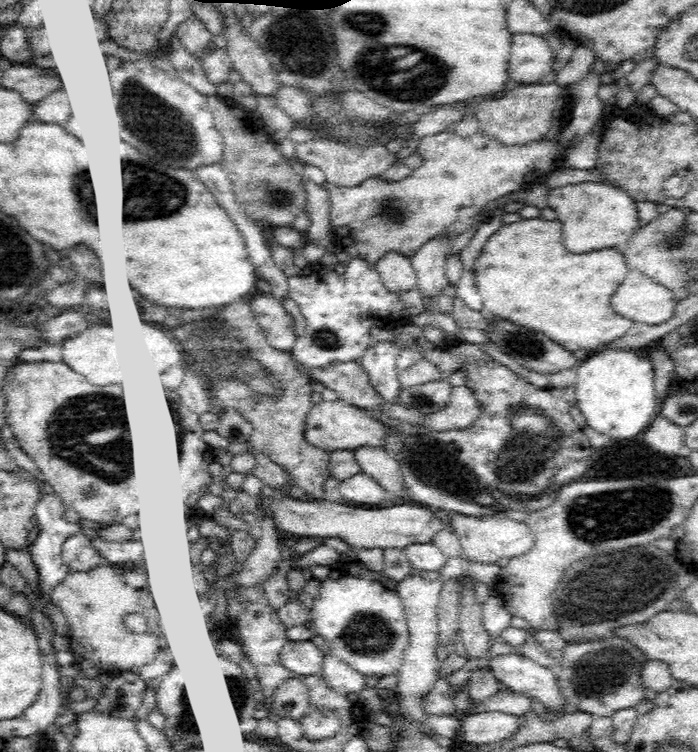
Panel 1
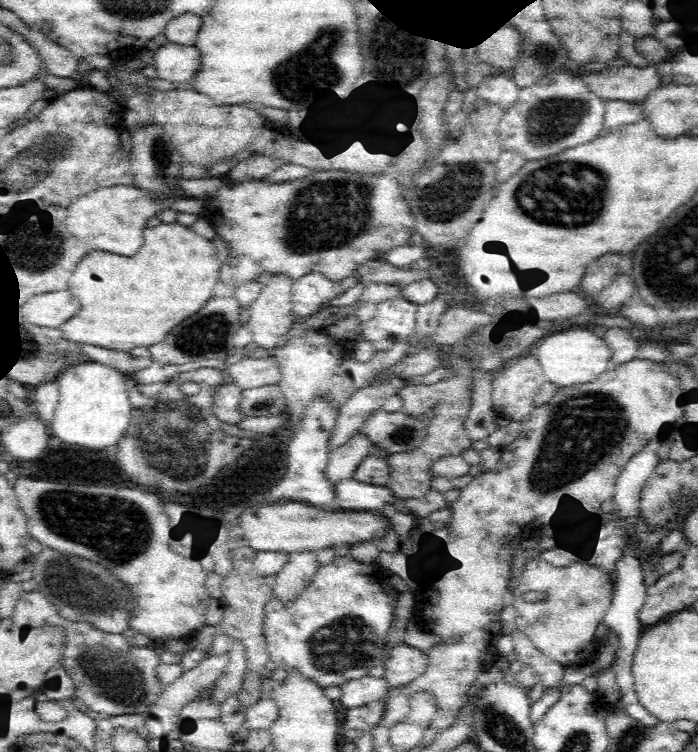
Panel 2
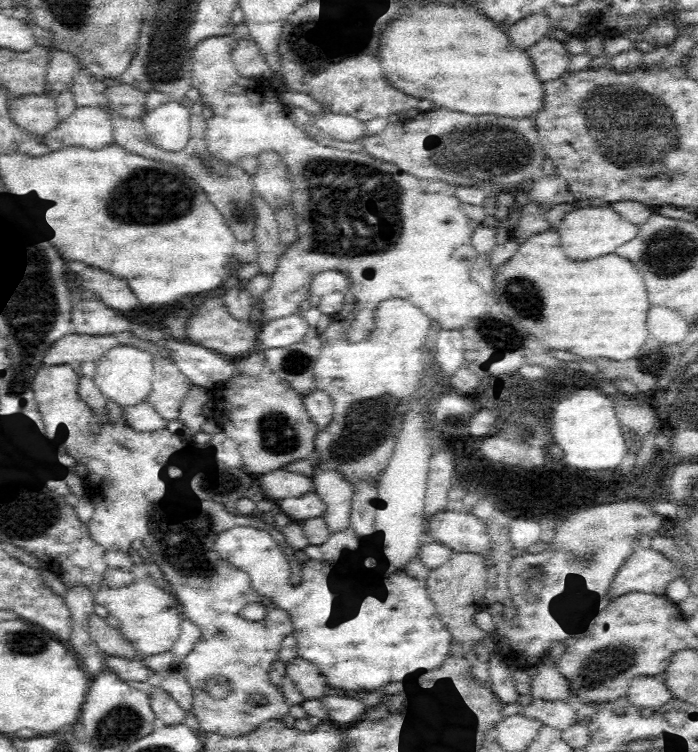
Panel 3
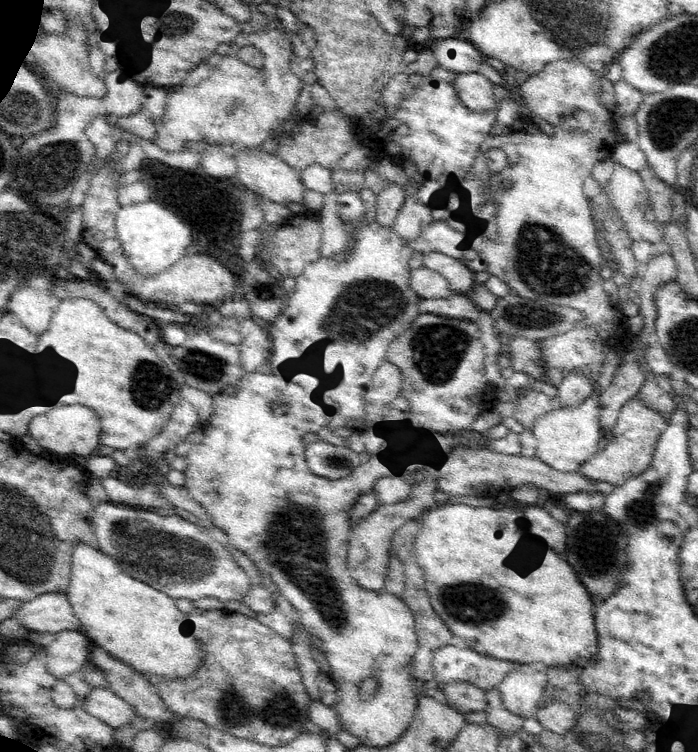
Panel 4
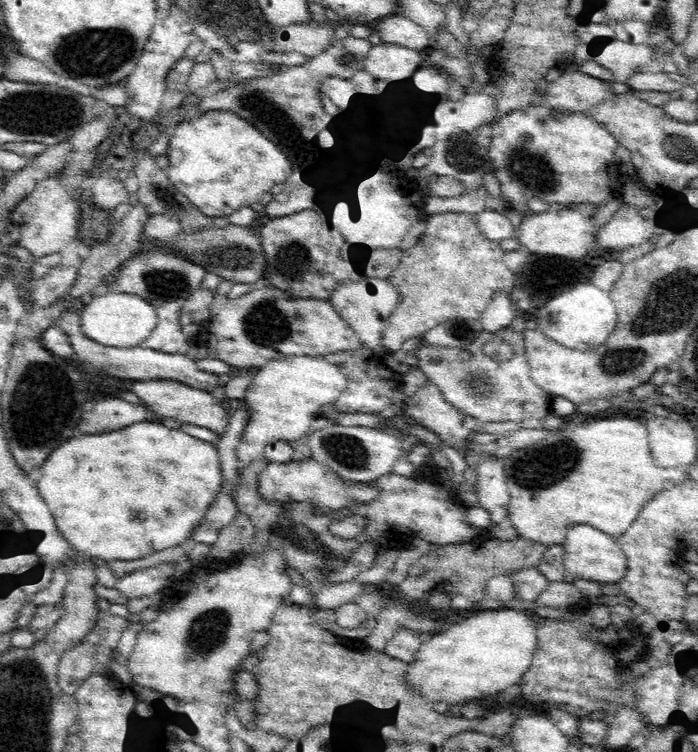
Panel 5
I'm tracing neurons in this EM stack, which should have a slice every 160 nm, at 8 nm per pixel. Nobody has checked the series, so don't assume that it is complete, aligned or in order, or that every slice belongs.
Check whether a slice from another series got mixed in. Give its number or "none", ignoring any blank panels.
none

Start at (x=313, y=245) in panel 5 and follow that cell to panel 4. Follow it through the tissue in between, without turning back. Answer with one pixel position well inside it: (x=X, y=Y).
(x=461, y=278)

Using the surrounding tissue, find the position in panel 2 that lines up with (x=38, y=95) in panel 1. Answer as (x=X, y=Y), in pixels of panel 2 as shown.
(x=638, y=90)

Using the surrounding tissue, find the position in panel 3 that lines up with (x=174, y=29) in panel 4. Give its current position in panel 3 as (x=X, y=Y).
(x=623, y=651)

